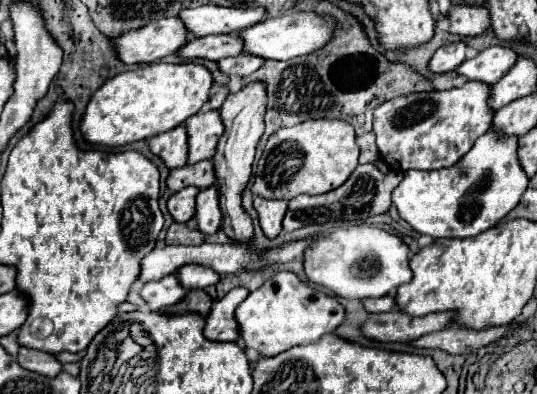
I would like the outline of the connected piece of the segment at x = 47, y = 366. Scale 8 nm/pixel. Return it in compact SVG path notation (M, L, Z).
M20 347L20 353L18 353L16 361L24 369L40 373L40 375L46 375L46 377L56 377L62 371L62 365L60 365L60 361L54 355L44 353L44 351L26 349L26 347Z

